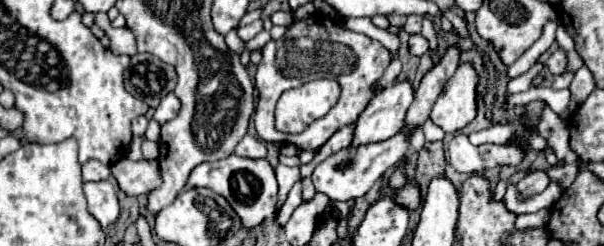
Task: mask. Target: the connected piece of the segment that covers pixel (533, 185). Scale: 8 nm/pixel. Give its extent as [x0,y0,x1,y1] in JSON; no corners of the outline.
[517,171,549,197]

